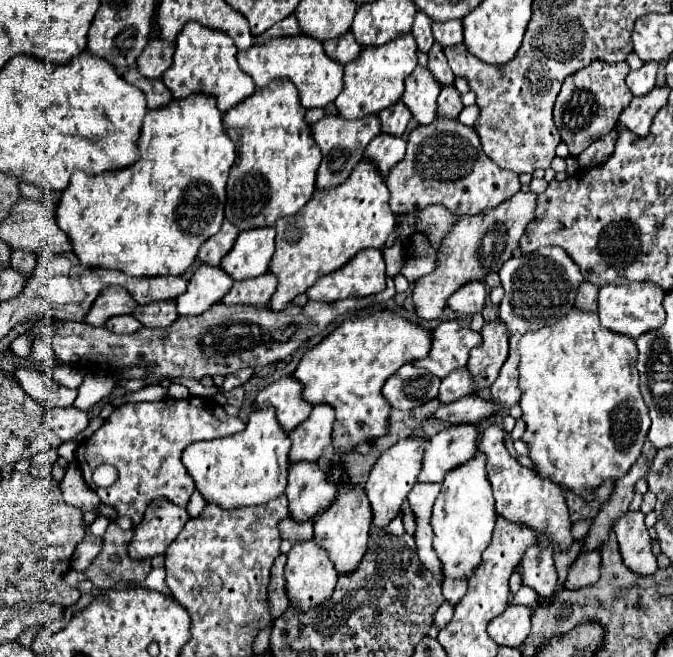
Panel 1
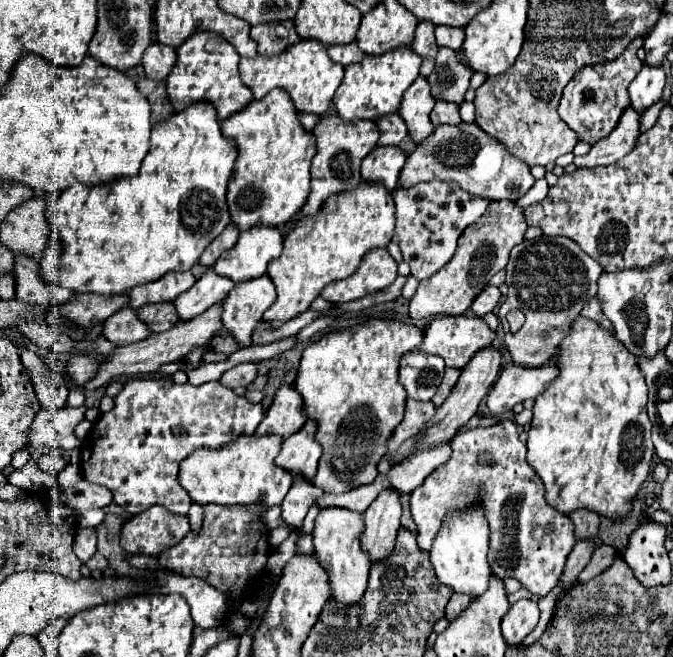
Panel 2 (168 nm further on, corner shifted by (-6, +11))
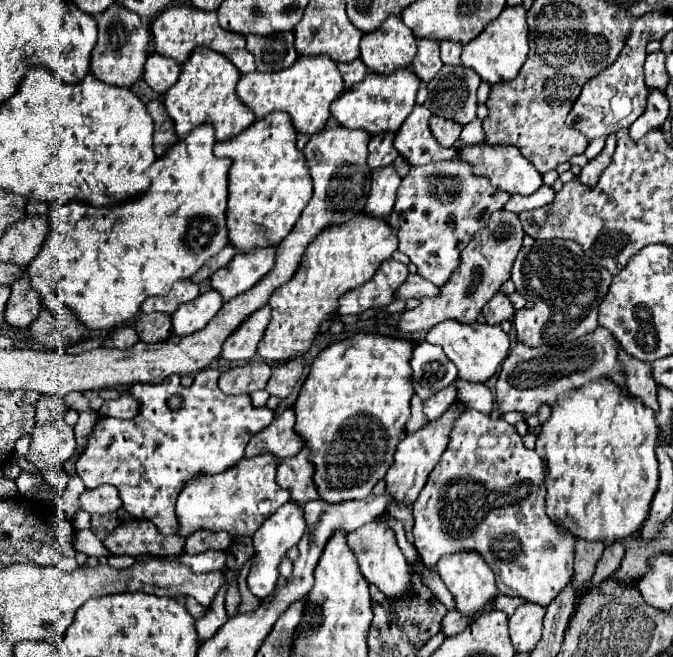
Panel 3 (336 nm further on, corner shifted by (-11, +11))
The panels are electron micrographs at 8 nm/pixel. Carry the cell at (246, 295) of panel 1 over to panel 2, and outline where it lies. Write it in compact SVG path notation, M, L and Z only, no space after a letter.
M269 276L249 280L247 284L235 284L223 300L223 326L237 338L241 346L251 344L251 332L263 318L263 312L275 302L275 286Z

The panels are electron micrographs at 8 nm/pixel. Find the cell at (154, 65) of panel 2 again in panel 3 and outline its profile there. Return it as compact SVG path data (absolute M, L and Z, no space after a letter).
M160 54L148 56L144 66L144 80L156 94L168 92L176 84L178 76L180 76L180 66L174 64L172 58Z

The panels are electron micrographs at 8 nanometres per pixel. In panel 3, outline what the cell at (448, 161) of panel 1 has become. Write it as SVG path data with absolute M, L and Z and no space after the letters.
M476 144L476 146L464 146L460 148L458 160L466 160L472 164L474 172L478 176L486 176L490 178L492 186L498 190L504 190L508 194L522 194L522 196L530 196L534 194L540 186L542 186L542 174L536 172L536 168L532 168L532 164L528 164L528 160L520 154L520 150L516 146L490 146L490 144Z

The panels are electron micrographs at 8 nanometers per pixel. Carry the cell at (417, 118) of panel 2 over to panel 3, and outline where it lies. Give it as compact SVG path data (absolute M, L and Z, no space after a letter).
M414 106L412 114L406 118L406 122L402 124L400 132L394 138L398 154L410 166L424 166L436 160L451 160L458 152L457 144L450 148L442 148L440 144L436 144L428 128L430 116L432 114L424 106Z

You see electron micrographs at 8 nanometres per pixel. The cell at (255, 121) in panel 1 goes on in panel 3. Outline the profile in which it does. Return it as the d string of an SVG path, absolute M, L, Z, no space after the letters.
M272 112L264 120L254 122L236 138L218 142L214 156L232 160L228 172L228 240L246 254L256 248L278 246L294 228L300 212L312 196L312 178L308 176L306 158L296 150L296 130L286 112Z

